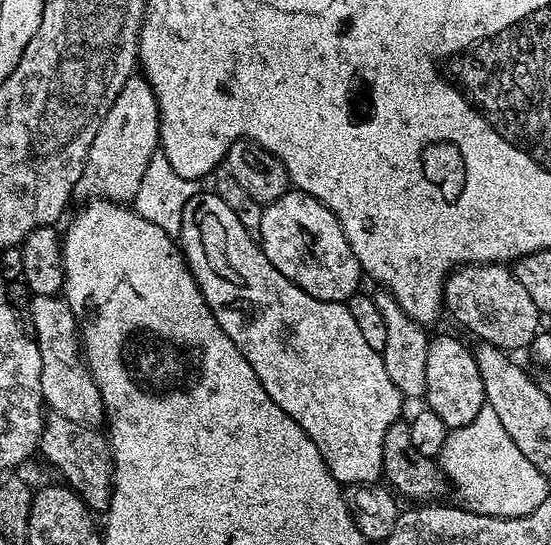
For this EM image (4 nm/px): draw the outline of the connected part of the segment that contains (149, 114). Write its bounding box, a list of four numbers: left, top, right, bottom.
[84,75,160,203]

